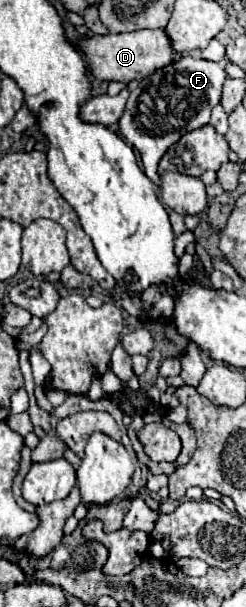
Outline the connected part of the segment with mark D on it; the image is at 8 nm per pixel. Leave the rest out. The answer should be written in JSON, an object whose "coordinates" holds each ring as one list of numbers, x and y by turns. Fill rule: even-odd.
{"coordinates":[[134,30,126,34,106,34,106,36,94,34,92,38,82,38,76,48,86,58,92,74,98,80,106,80,106,82,116,80,124,84,132,80,142,80,148,74,152,74,152,70,166,66,176,58,176,52,172,50,172,42,168,42,164,30]]}

